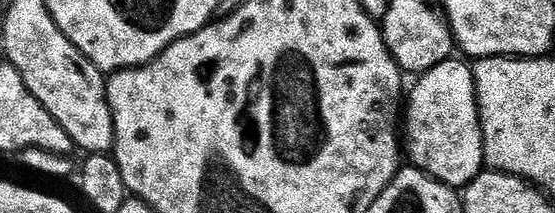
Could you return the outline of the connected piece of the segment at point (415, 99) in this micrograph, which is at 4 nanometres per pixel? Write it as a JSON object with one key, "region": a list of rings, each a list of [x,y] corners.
{"region":[[[447,59],[418,75],[417,85],[410,96],[408,93],[407,107],[403,112],[403,140],[409,143],[408,163],[450,186],[466,183],[467,175],[461,167],[465,164],[468,148],[470,154],[477,158],[485,154],[473,69],[468,63],[464,64],[464,59],[461,60]]]}

